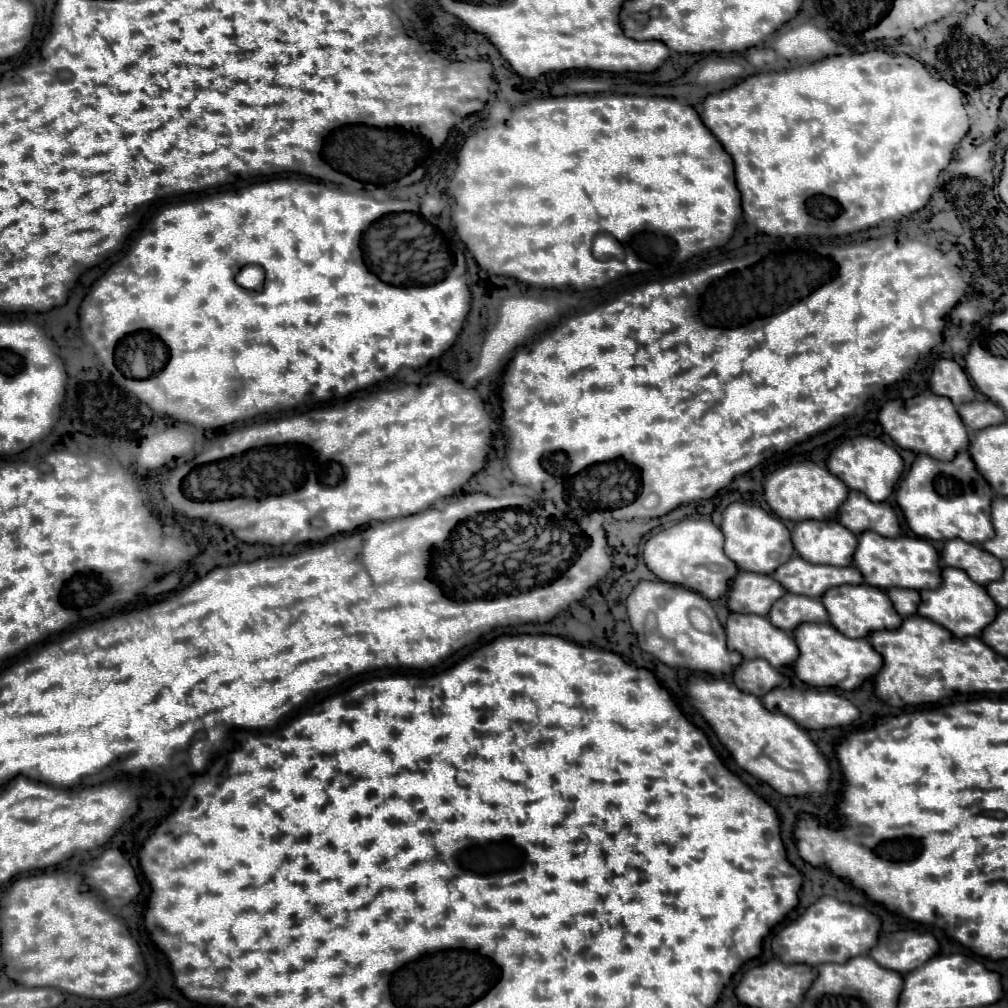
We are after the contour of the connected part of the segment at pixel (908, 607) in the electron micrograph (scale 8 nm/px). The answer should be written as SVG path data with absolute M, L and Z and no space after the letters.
M889 588L887 596L891 598L895 610L909 618L917 614L917 606L919 606L919 592L917 590L907 590L907 588Z

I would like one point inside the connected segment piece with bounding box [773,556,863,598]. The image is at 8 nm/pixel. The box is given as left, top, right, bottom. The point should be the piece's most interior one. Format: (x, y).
(798, 576)

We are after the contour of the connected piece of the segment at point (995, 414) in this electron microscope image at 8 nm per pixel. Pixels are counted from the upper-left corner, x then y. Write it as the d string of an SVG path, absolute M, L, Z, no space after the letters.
M975 400L969 404L961 404L957 412L971 432L989 428L989 426L997 426L1007 420L1005 412L991 400Z

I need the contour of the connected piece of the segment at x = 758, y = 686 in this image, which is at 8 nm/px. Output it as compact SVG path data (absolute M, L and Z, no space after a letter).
M761 658L743 660L743 664L733 674L733 682L743 692L749 692L759 698L771 692L773 688L783 688L791 684L791 680L783 672L775 670L767 660L761 660Z

